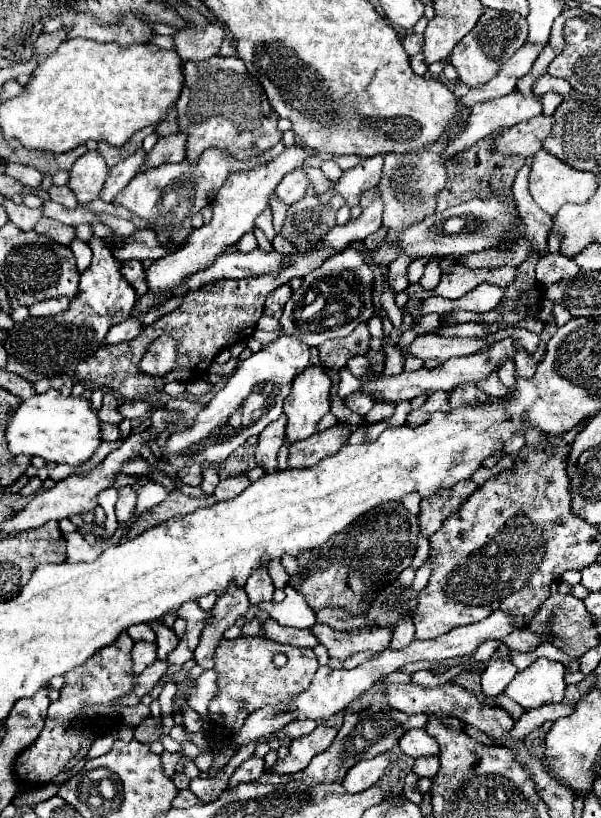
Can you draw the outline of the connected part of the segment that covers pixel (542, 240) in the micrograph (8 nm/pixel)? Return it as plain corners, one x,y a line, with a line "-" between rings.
523,166
517,172
515,184
513,184
513,196
517,202
517,210
519,216
525,224
525,236
531,240
531,244
539,250
541,256
545,256
545,248
547,248
547,236
551,232
551,216
545,214
543,210
539,210
527,190
527,178
529,178
529,166

